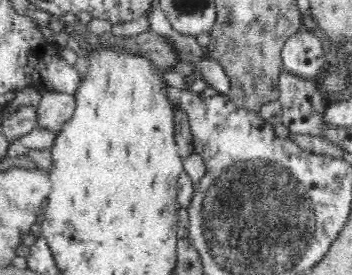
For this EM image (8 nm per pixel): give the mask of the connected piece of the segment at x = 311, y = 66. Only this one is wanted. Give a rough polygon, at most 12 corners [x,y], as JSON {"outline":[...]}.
{"outline":[[306,25],[284,41],[290,74],[314,79],[326,63],[322,41]]}

